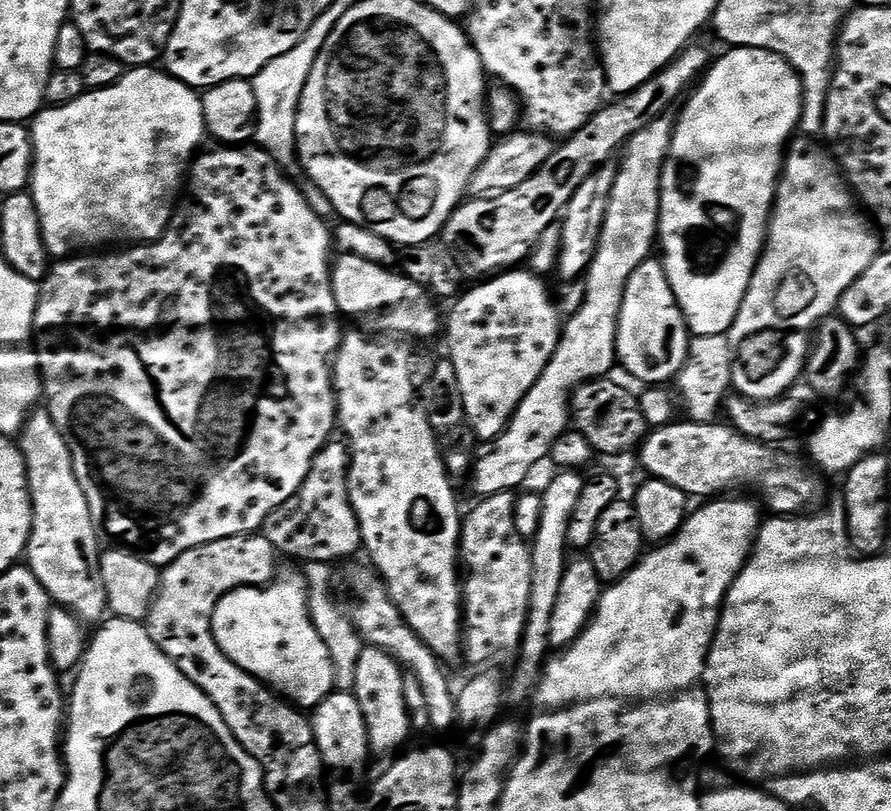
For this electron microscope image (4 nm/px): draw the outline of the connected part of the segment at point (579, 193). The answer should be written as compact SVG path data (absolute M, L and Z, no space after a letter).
M612 162L595 168L590 178L586 178L586 182L574 190L574 198L570 198L562 213L562 223L559 225L560 253L556 256L556 276L561 280L561 285L567 286L573 280L581 279L592 265L600 241L600 227L606 218L606 206L610 202L610 190L614 190L616 170L617 165Z

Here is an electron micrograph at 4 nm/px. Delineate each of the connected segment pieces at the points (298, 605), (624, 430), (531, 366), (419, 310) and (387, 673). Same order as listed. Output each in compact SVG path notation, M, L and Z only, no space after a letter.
M281 571L271 584L263 588L235 588L228 592L214 610L212 629L218 646L230 662L301 710L316 709L336 688L336 671L330 650L326 650L326 642L322 642L322 634L318 634L308 609L308 578L303 571Z
M613 378L591 380L578 386L572 395L570 409L570 424L575 431L590 442L597 453L604 456L620 456L623 452L635 453L644 443L650 427L640 409L640 397L636 392L623 388Z
M509 270L501 272L491 278L485 279L483 282L476 282L476 285L469 290L468 293L457 295L454 305L449 312L446 312L446 323L442 328L442 336L448 339L447 359L451 360L454 371L458 374L458 390L462 390L462 406L466 406L466 418L472 427L472 433L475 434L477 441L491 442L498 438L498 434L502 434L502 430L506 430L506 426L510 422L510 418L514 414L514 410L518 410L518 406L522 402L522 398L526 398L526 394L530 394L530 386L534 386L534 382L538 382L538 378L542 378L542 370L546 370L546 366L550 362L550 358L554 358L554 350L558 350L558 342L560 341L560 333L562 331L562 312L552 301L552 292L544 285L544 280L540 276L535 276L532 272L520 272L524 270Z
M341 255L332 265L332 289L341 313L345 317L361 316L380 334L403 334L417 341L428 340L435 332L437 335L442 328L442 312L436 309L437 301L427 288L411 280L403 271L392 270L366 258Z
M361 647L352 692L358 706L362 706L362 714L366 718L368 731L368 747L375 755L377 752L380 756L388 756L387 758L395 757L405 747L403 744L408 740L408 732L413 731L404 693L405 675L405 669L400 667L400 663L381 648Z

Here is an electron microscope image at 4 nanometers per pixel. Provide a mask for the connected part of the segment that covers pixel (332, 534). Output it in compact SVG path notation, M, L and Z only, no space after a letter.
M333 438L314 458L306 482L278 510L266 518L262 534L276 547L281 557L289 556L299 562L323 560L344 562L362 548L360 523L348 493L348 465L350 448L343 439Z

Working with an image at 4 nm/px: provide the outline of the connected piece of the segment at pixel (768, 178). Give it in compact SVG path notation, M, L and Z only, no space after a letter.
M735 48L726 51L720 61L707 69L706 75L699 81L700 89L688 100L680 120L675 121L672 130L672 145L668 151L668 160L664 164L664 173L660 183L660 234L659 247L664 247L662 263L670 286L674 290L674 298L688 323L689 333L698 336L722 336L732 327L734 318L746 298L746 290L752 285L752 275L758 266L760 257L764 255L764 246L768 239L768 222L772 219L772 206L776 202L776 190L780 182L780 173L784 167L786 149L800 127L800 115L804 105L804 88L800 85L800 75L778 54L770 50Z

